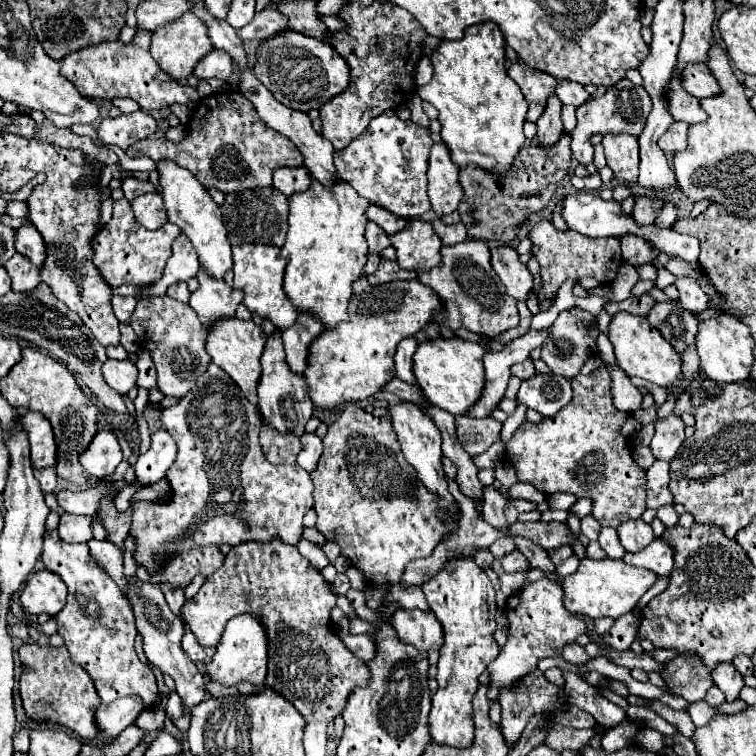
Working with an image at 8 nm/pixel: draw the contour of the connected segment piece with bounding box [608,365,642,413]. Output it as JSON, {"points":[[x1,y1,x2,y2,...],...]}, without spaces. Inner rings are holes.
{"points":[[608,365,608,371,612,375,612,393,614,393,614,403,626,413,634,413,642,405,642,393,630,383,628,375,620,371,616,365]]}

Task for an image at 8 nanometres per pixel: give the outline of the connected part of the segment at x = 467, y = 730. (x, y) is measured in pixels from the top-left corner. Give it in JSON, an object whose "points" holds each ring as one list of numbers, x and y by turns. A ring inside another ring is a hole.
{"points":[[454,559,446,563,436,577,422,583,422,591,432,613,444,627,444,645,440,649,436,675,438,691,432,695,430,737,436,743,468,747,474,737,472,697,478,689,478,677,500,653,498,643,494,643,496,593,488,575,474,563,474,559]]}

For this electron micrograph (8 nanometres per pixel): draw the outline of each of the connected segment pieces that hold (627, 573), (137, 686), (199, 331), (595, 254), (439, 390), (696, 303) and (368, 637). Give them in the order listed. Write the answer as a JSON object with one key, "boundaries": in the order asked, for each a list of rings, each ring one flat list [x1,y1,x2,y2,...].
{"boundaries":[[[582,559,580,567,576,573,568,575,562,579,562,589,564,589,564,607,570,613,584,613,592,619,598,617,614,617,618,619,620,615,632,611,638,603,638,599,654,585,658,575,654,571,646,571,634,565,624,563,622,559]],[[56,531,44,535,42,561,46,569,60,575,68,585,66,607,54,617,58,623,58,635,64,639,70,659,94,681,102,703,112,703,118,697,134,695,142,699,144,709,154,709,160,695,156,677,134,651,138,633,132,607,114,579,92,559,88,545,70,545,62,541]],[[170,297,138,301,132,313,132,329,138,335,138,345,148,349,158,371,158,389,166,397,182,399,208,369,210,355,206,351,208,329,200,323,188,303,178,303]],[[540,221,536,223,528,237,534,243,534,255,540,263,540,277,542,285,536,293,538,301,552,299,560,285,566,279,580,279,580,277,594,277,600,283,612,283,616,279,618,267,622,265,622,253,620,253,620,241,616,237,606,237,606,239,588,239,584,235,578,235,574,231,558,231,550,221]],[[436,339,418,345,412,361,414,361,414,375,416,383,422,387,426,399,452,413,452,415,466,415,470,407,480,399,482,389,486,385,486,373,482,365,484,349,478,343,464,341,464,339]],[[676,277,674,285,676,285,678,293,680,293,678,301,682,303,684,309,688,309,692,313,708,309,708,305,710,305,708,301,710,299,708,299,708,295,700,289,700,285,692,277]],[[364,633,364,635,344,635,342,637,344,645,362,661,370,661,376,655,376,643,374,643,374,635,372,633]]]}

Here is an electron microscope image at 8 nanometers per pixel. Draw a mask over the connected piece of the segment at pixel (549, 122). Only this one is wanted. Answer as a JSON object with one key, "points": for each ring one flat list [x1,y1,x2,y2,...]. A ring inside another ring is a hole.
{"points":[[552,95,548,99,546,111,536,121,536,127,538,127,536,139,538,139,538,145,540,147,552,147,562,137,564,127,562,127,562,121,560,121,560,107,562,107,560,99,556,95]]}

